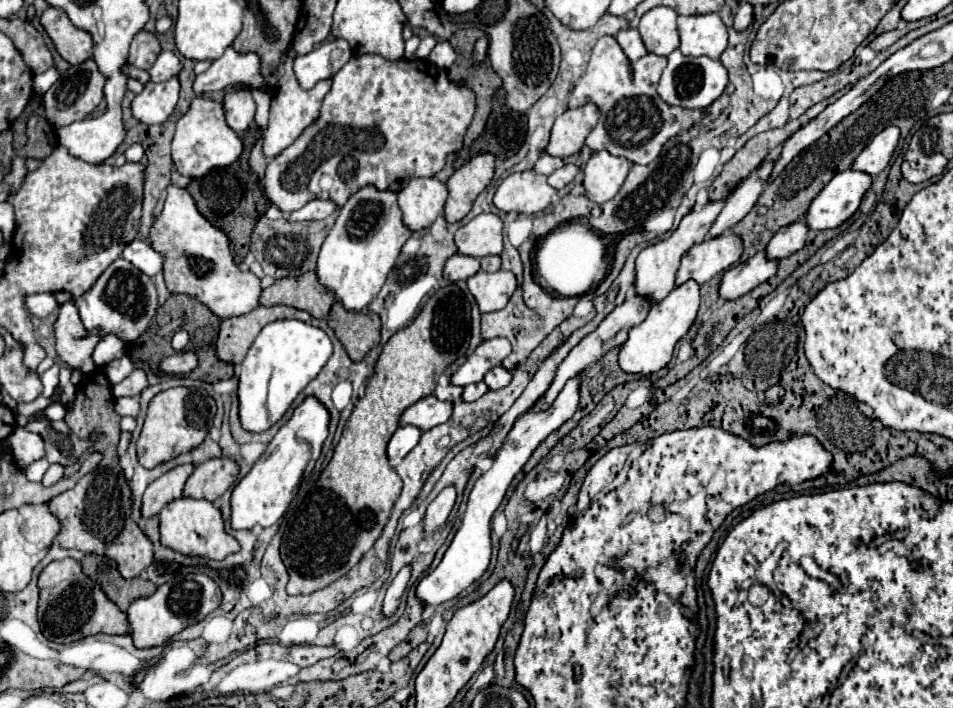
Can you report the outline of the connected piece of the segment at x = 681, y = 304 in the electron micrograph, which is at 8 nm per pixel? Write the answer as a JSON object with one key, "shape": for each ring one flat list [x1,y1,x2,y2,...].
{"shape":[[693,280,673,288,671,294,663,302,655,304,649,310,647,318,639,326,629,330,629,338,621,346,621,352,619,352,619,366,623,368,623,372,649,376,649,374,655,374,661,368,665,368,669,364,669,360,673,358,675,344,693,326,697,310,699,310,699,286]]}

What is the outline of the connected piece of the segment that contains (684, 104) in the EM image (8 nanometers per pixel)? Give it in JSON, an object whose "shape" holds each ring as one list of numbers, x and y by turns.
{"shape":[[679,50,671,52,667,58,667,66,661,74,659,80,659,96,673,106,681,106,681,108,707,108,711,106,725,90,727,86,727,70,719,60,711,60,707,56,683,56]]}

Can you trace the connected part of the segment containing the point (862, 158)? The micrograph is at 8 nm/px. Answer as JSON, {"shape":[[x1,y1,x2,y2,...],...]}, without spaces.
{"shape":[[887,126,863,148,863,152,855,158,855,164,851,168,877,176,889,164,891,154,897,148,897,142,899,142,899,128]]}

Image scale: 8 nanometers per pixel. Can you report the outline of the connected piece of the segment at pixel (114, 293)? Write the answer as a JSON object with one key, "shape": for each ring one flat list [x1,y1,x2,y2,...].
{"shape":[[117,258,95,282,95,286,83,294,81,298,73,300,79,308,81,320,85,328,101,328,101,336,113,332,121,336,125,342,135,342,155,318,157,312,157,290,153,280,137,270,125,258]]}

